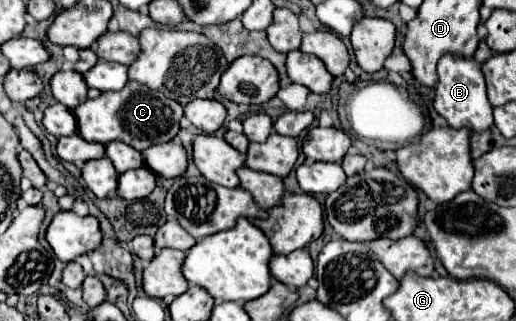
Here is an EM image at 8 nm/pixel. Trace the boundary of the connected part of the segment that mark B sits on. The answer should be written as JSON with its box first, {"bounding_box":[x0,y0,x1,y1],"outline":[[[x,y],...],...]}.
{"bounding_box":[434,55,494,133],"outline":[[[444,55],[440,59],[434,109],[448,121],[452,129],[468,127],[474,133],[482,133],[494,127],[494,115],[492,115],[492,105],[486,95],[484,75],[480,71],[480,65],[474,59],[452,57],[452,55]]]}

